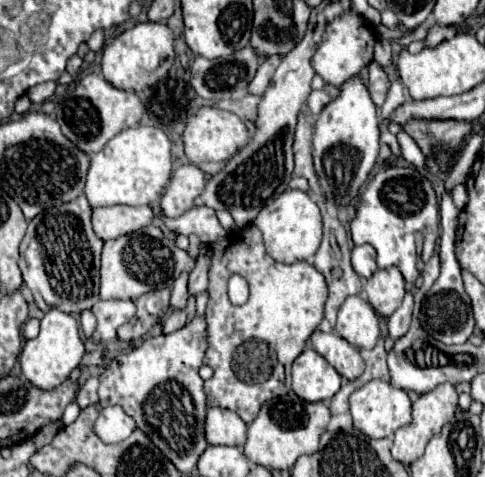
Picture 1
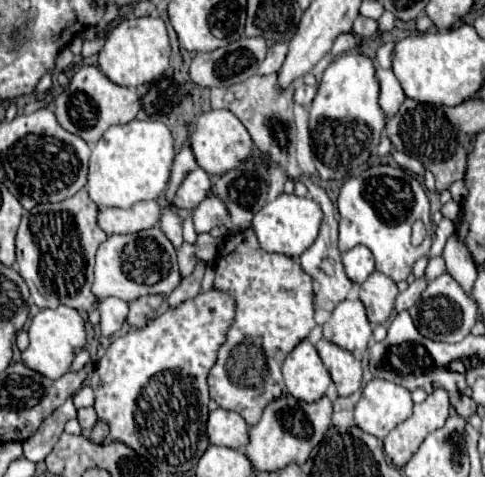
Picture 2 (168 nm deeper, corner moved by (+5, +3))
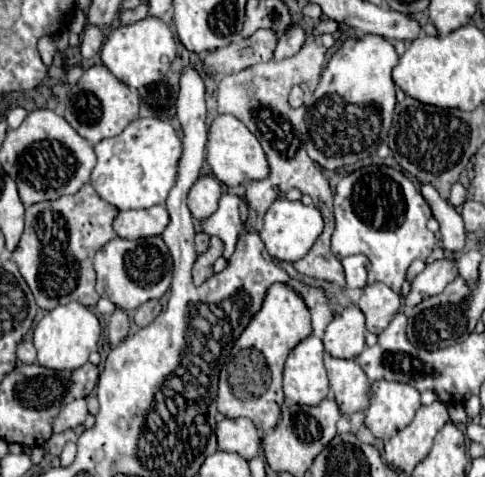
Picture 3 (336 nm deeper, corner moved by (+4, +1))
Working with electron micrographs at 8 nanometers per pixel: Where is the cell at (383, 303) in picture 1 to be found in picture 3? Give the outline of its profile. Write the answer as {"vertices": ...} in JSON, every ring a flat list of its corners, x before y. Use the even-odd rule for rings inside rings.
{"vertices":[[370,283,362,289,358,307,366,315,366,329,380,335,400,309,400,295,384,283]]}

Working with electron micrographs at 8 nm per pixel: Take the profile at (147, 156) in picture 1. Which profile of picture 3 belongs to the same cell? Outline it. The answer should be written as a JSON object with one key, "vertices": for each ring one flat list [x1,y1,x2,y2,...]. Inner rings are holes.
{"vertices":[[152,117,152,119,134,119,120,135,110,137,110,139,102,139,96,145,98,163,92,169,90,185,100,195,100,199,104,199,106,203,118,207,118,211,148,209,148,207,154,207,154,205,162,205,164,199,168,197,168,191,172,189,172,185,176,181,176,167,178,167,180,153,182,153,182,143,180,143,180,137,178,137,178,133,174,131,174,127,170,123,160,121,156,117]]}

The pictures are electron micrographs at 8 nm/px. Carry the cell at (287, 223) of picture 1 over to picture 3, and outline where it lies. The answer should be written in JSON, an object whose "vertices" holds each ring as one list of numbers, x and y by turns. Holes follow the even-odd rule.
{"vertices":[[280,197,270,205,270,209,264,215,260,239,264,241,266,251,272,257,294,263,296,259,304,257,310,251,320,233,322,233,322,215,314,205,304,205,302,201,288,201,286,197]]}

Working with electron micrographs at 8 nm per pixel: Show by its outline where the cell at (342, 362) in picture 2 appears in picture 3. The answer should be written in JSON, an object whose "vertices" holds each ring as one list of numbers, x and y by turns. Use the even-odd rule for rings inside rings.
{"vertices":[[324,355,324,367,328,371,330,389,340,405,342,413,356,413,368,407,368,377,354,359,338,359]]}

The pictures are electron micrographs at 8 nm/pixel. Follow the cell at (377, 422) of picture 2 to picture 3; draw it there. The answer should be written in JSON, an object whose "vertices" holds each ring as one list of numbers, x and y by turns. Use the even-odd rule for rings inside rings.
{"vertices":[[376,381,370,389,370,405,364,411,364,425,382,441,404,429,420,407,420,393,406,383]]}

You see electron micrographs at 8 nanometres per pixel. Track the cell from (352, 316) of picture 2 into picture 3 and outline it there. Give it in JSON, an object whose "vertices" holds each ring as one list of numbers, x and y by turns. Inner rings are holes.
{"vertices":[[346,307,326,327,322,337,324,349,340,359,354,359,366,347,364,313,358,307]]}

